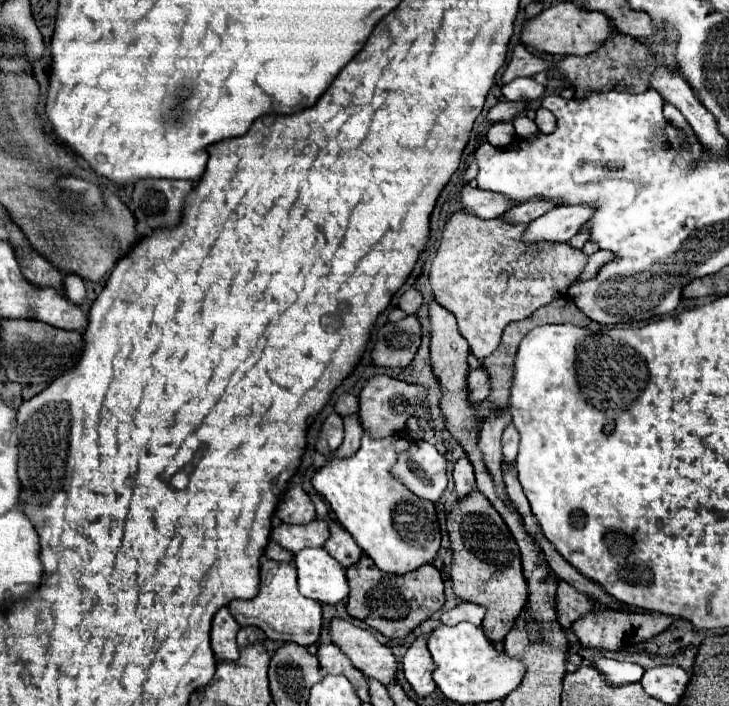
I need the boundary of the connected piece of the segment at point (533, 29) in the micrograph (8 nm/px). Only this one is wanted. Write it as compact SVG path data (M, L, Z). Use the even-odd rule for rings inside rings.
M556 2L548 8L544 8L538 16L524 20L522 32L520 32L520 42L532 50L546 52L546 54L584 56L584 54L598 50L598 44L602 40L606 40L612 32L614 32L612 24L600 12L586 12L584 8L580 8L572 2Z

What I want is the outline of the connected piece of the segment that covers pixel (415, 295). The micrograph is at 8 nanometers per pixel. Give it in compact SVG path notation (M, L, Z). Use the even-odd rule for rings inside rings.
M410 288L408 292L404 292L400 296L400 300L398 300L398 308L404 310L406 314L416 314L416 310L420 308L420 304L422 304L422 294L418 290L414 290L414 288Z

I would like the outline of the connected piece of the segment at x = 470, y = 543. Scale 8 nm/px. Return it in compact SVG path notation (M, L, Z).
M472 492L454 504L448 516L448 538L454 550L450 578L452 590L458 598L486 608L482 630L492 644L498 644L510 632L516 616L528 600L528 584L522 572L522 560L516 540L512 538L506 522L480 492Z

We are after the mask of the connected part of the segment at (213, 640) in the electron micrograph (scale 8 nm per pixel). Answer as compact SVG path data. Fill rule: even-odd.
M220 608L212 622L210 632L210 644L214 650L216 660L236 660L238 658L238 646L236 646L236 632L240 630L240 624L232 618L228 608Z

